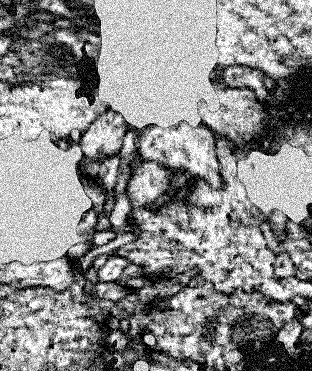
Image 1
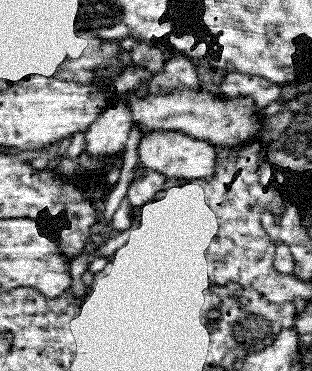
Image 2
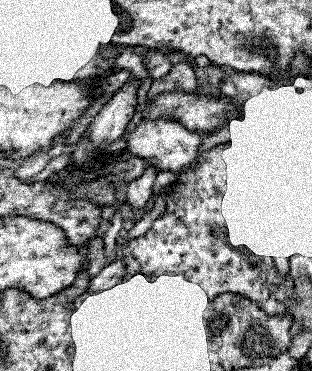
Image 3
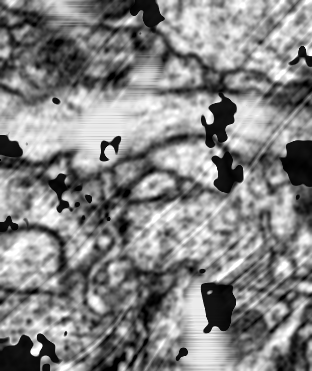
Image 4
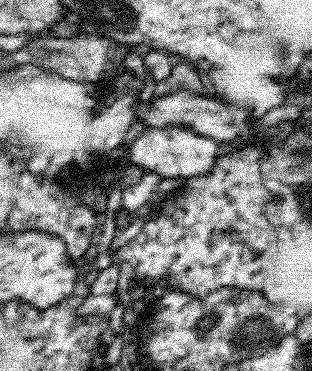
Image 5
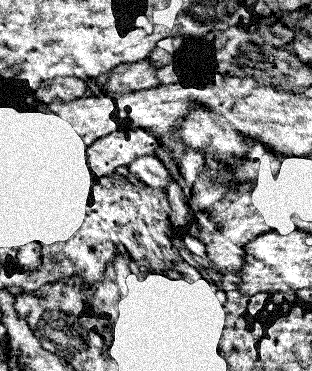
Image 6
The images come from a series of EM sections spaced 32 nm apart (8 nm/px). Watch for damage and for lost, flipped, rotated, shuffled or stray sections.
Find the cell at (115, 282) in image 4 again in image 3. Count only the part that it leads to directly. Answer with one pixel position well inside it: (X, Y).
(106, 280)

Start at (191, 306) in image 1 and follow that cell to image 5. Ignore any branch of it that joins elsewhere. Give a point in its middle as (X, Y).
(174, 333)

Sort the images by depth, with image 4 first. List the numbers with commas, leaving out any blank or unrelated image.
4, 6, 1, 2, 5, 3

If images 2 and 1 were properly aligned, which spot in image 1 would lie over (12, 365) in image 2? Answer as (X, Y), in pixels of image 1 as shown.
(16, 358)

